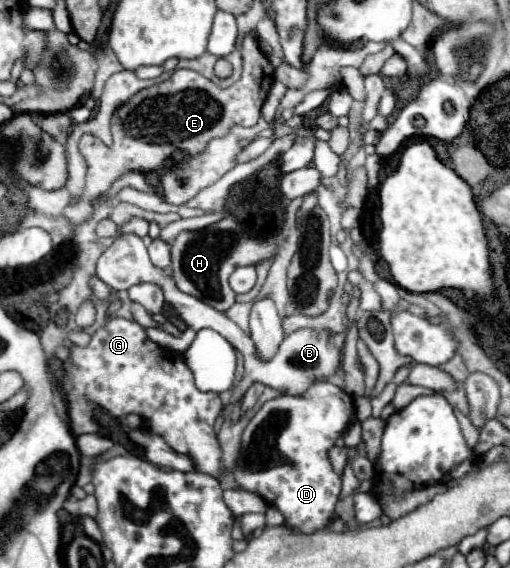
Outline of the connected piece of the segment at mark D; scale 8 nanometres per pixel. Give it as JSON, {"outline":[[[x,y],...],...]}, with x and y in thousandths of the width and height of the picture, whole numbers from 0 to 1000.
{"outline":[[[612,673],[608,687],[588,697],[549,694],[545,701],[525,704],[475,764],[475,789],[455,831],[467,859],[518,877],[529,891],[553,901],[561,930],[592,940],[620,937],[620,926],[639,926],[647,919],[647,901],[655,901],[667,873],[667,838],[647,820],[643,792],[694,739],[694,701],[647,673]]]}

